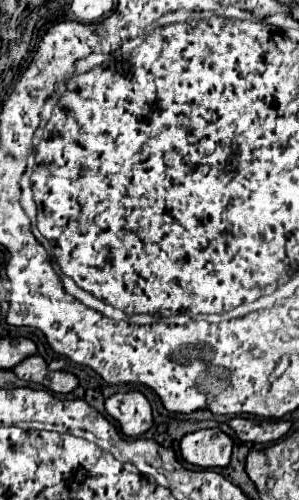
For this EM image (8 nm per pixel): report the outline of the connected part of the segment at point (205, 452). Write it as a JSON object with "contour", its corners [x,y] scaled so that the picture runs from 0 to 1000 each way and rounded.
{"contour":[[[732,856],[625,868],[599,884],[605,916],[666,936],[753,936],[773,920],[779,884]]]}

